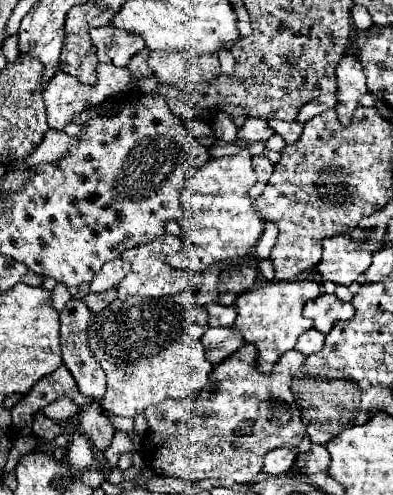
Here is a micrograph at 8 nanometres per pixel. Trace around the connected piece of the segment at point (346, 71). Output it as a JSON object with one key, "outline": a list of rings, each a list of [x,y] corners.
{"outline":[[[347,54],[337,66],[337,86],[339,102],[335,106],[335,112],[341,124],[349,126],[353,112],[359,108],[359,100],[369,92],[365,86],[365,70],[357,56]]]}

